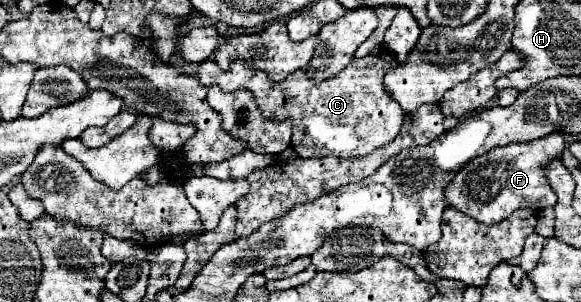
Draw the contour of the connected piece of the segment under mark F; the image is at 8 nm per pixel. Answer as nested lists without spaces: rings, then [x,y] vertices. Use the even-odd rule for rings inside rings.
[[[559,132],[523,144],[493,148],[491,152],[477,156],[475,160],[465,164],[455,174],[455,178],[445,186],[445,204],[461,210],[463,214],[475,218],[481,224],[497,224],[519,208],[531,208],[535,212],[541,212],[547,206],[555,206],[557,196],[545,178],[545,166],[555,156],[561,158],[563,148],[565,138]]]

